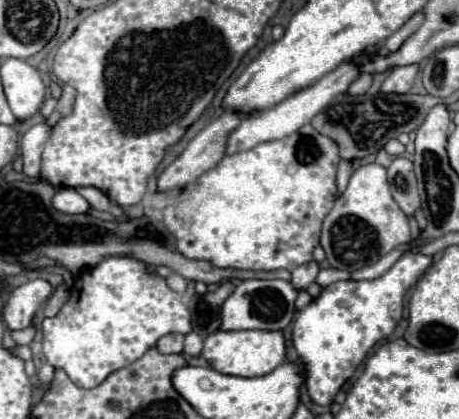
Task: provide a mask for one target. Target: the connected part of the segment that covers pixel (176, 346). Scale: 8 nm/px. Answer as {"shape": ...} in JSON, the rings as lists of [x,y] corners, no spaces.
{"shape":[[[169,334],[157,342],[157,350],[161,354],[181,354],[183,352],[183,334]]]}

